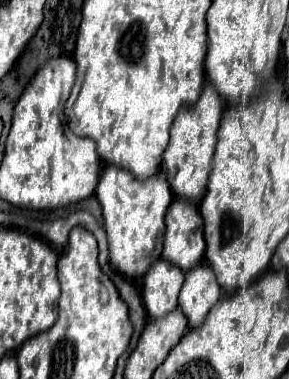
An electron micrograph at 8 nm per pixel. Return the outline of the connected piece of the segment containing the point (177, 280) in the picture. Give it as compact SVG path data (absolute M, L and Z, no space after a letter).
M159 259L143 275L143 303L149 317L163 317L177 307L177 297L183 285L183 271L173 263Z

